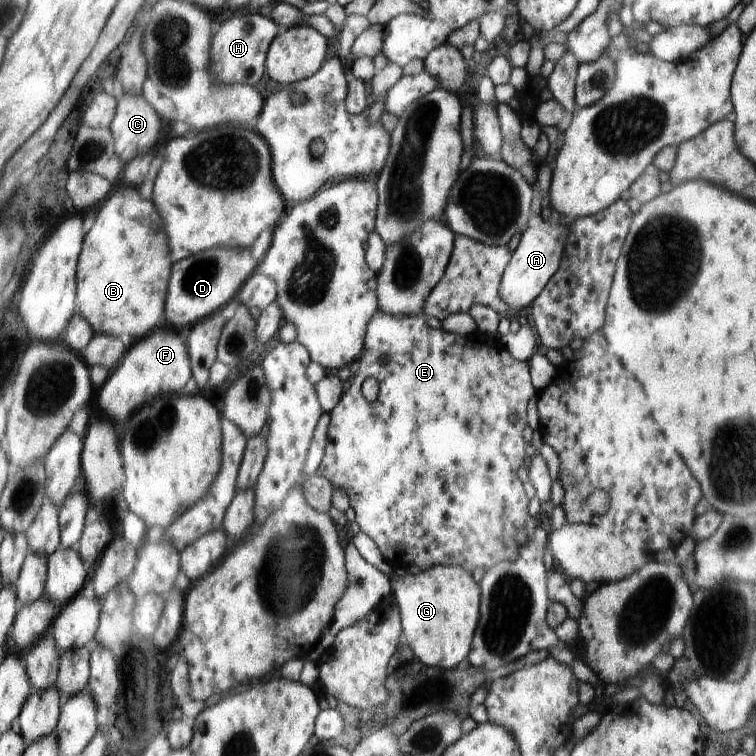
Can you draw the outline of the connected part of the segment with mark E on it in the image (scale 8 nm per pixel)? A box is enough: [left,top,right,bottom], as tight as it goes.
[318,309,536,572]

